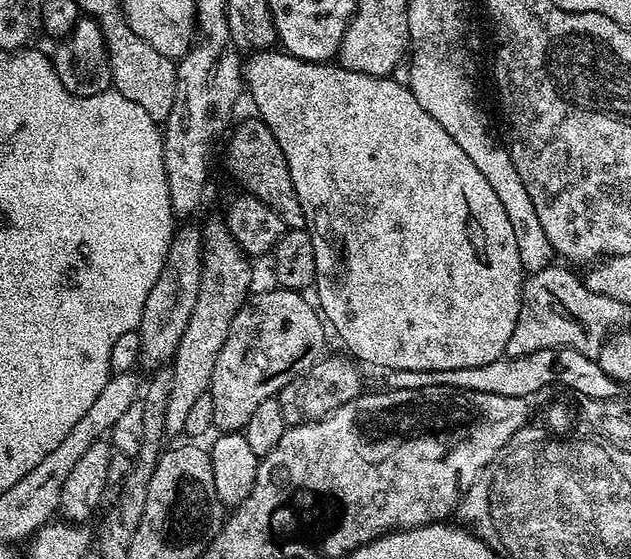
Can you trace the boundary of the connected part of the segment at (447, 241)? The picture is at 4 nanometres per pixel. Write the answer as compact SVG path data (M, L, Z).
M279 48L248 53L242 67L246 89L251 89L251 98L255 101L254 113L260 122L267 125L269 132L273 132L277 144L281 144L281 152L285 152L285 164L289 164L289 176L293 176L293 188L297 188L297 200L301 200L301 212L307 221L305 229L313 240L313 294L319 297L317 306L322 317L347 345L346 353L360 363L384 366L387 372L477 368L504 357L509 336L513 336L513 328L517 328L525 281L521 256L517 256L517 236L513 236L513 224L509 224L509 216L505 216L505 207L501 200L497 200L497 192L489 188L489 180L481 176L481 171L473 165L469 156L465 156L457 140L453 140L453 136L449 136L449 132L445 132L445 128L441 128L441 124L437 124L437 120L433 120L421 104L417 104L417 96L413 96L410 85L402 81L394 82L396 79L391 76L365 76L338 64L306 62Z

